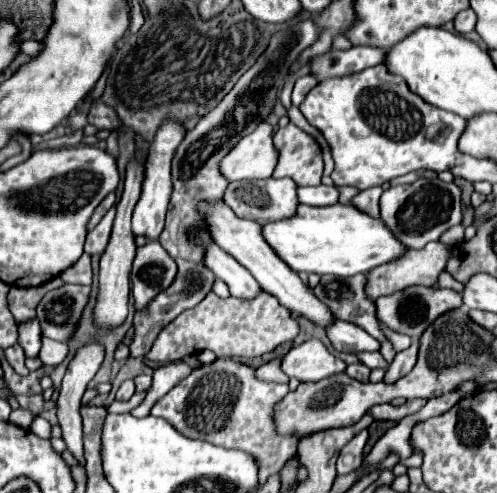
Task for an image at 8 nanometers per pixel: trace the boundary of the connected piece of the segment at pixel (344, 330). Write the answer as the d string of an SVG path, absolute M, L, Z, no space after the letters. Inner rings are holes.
M334 320L328 326L328 338L338 352L362 352L362 350L378 350L378 340L374 340L368 332L360 330L356 324L346 320Z

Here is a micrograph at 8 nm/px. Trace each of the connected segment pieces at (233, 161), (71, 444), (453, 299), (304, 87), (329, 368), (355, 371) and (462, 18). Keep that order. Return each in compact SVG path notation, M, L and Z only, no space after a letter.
M268 122L258 124L258 128L244 136L232 152L222 160L222 172L228 180L250 180L250 178L270 178L278 164L278 150L272 142L274 128Z
M86 344L78 350L78 354L74 356L74 360L70 362L66 376L62 380L60 386L60 396L58 396L58 424L62 428L62 440L66 442L66 448L72 452L72 456L80 462L80 466L86 464L84 460L84 452L82 452L82 416L80 416L80 400L88 388L88 382L94 378L94 374L100 368L100 362L104 360L104 348L100 344Z
M410 286L404 288L400 292L394 292L390 296L380 296L376 300L376 310L378 310L378 318L380 322L398 334L406 334L410 338L420 338L424 334L424 330L442 314L450 312L450 310L458 310L462 308L462 296L456 290L448 290L448 288L438 288L438 286Z
M308 74L308 76L298 78L296 84L294 84L294 90L292 90L292 104L298 106L304 100L304 96L310 92L310 88L314 88L314 86L316 86L316 78L314 76Z
M306 340L300 346L294 346L280 364L282 372L300 382L318 382L336 372L344 370L344 362L328 352L320 340Z
M356 362L356 364L350 364L350 368L346 370L346 374L348 374L348 376L352 376L352 378L356 378L356 380L368 380L370 370L368 370L364 364Z
M466 8L466 10L458 12L458 16L454 18L454 28L460 34L472 32L474 30L474 24L476 24L476 14L472 12L472 8Z

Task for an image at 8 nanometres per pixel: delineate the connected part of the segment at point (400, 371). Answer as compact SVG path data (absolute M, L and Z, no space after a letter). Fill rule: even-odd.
M414 340L414 342L410 344L410 348L398 352L396 358L394 358L394 362L388 366L388 372L386 372L386 376L384 376L384 382L392 384L392 382L396 382L398 378L406 376L406 374L414 368L414 364L416 364L418 348L420 348L420 342Z

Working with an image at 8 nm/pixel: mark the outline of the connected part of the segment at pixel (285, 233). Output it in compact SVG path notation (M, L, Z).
M300 204L292 218L270 222L262 226L262 236L274 254L290 266L296 274L332 274L332 276L354 276L366 274L372 268L396 260L404 254L404 246L384 228L382 220L374 220L360 212L352 204L332 204L324 208L312 208Z

